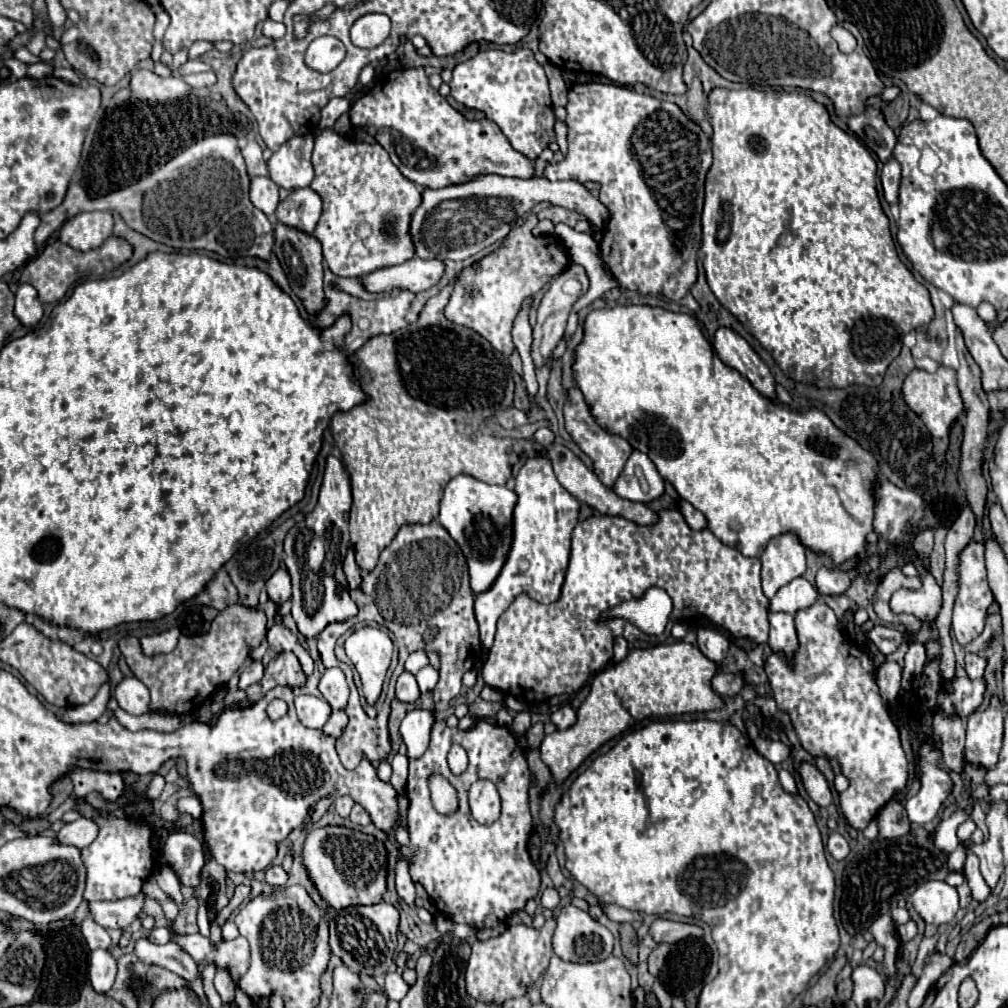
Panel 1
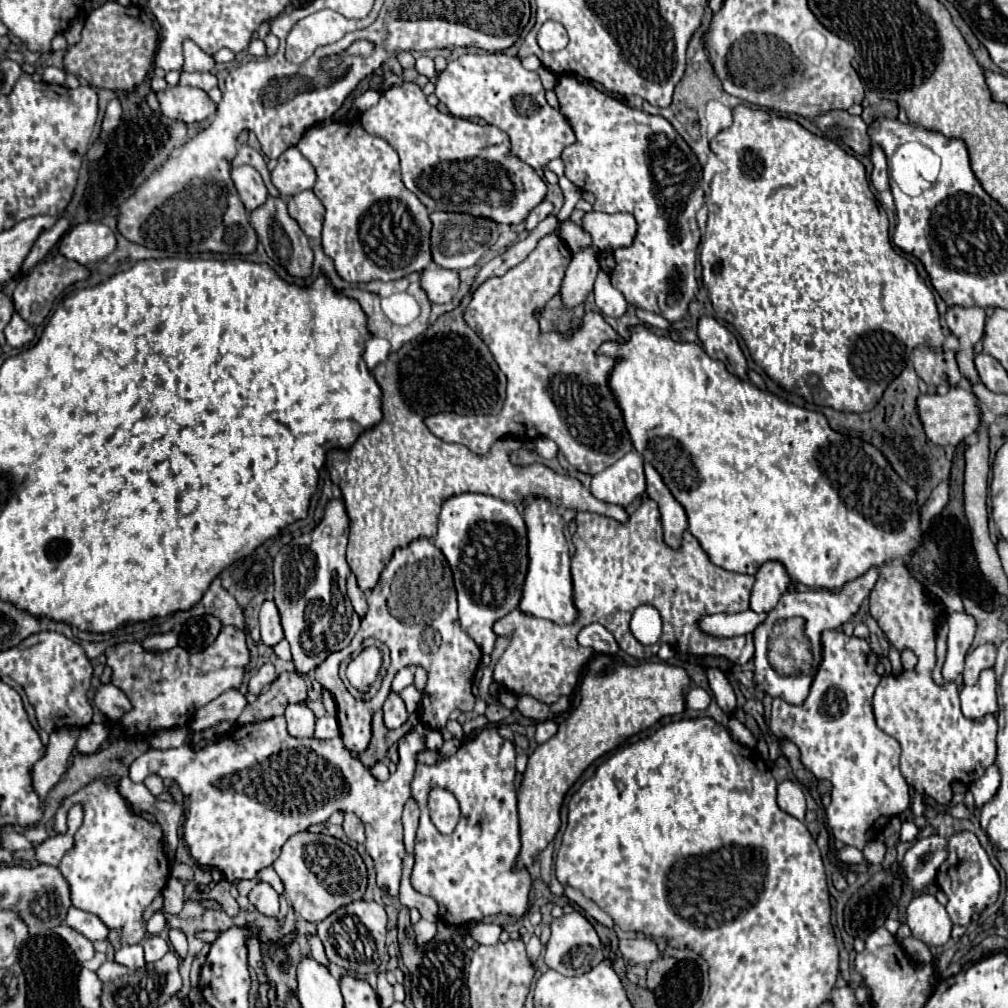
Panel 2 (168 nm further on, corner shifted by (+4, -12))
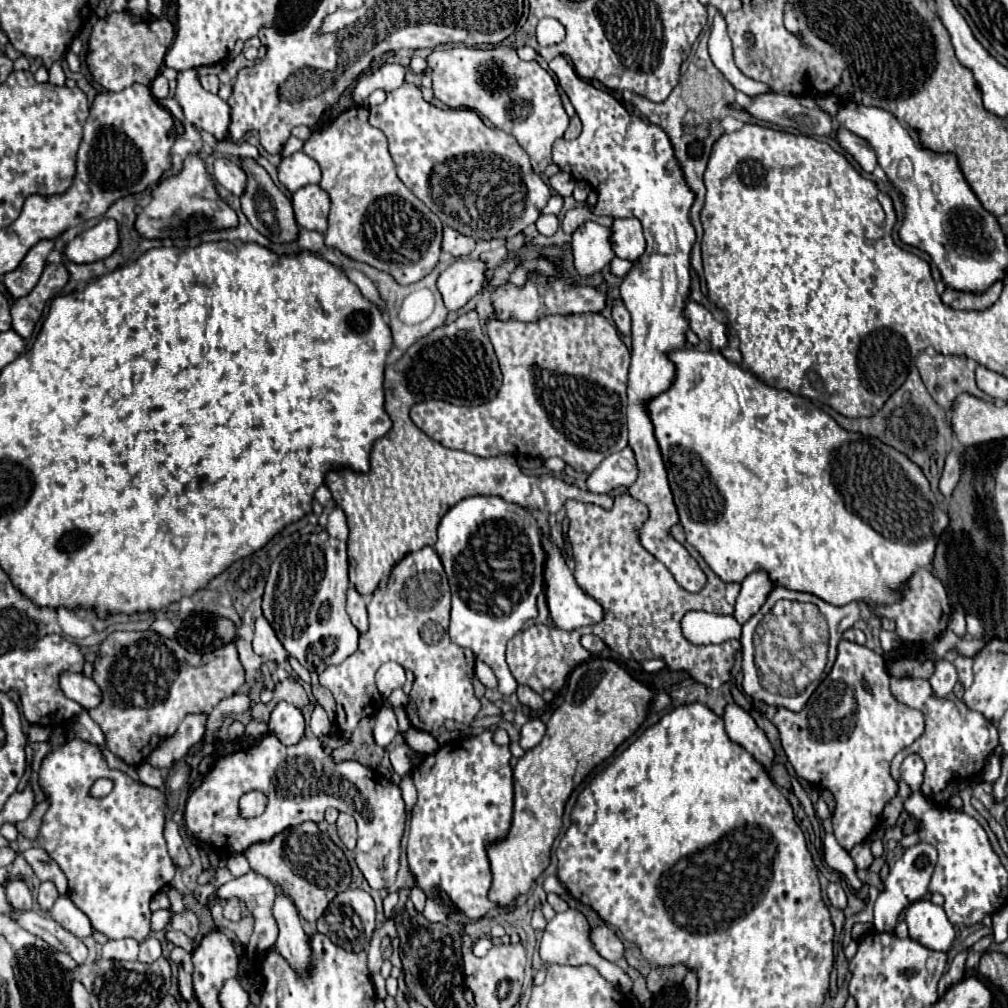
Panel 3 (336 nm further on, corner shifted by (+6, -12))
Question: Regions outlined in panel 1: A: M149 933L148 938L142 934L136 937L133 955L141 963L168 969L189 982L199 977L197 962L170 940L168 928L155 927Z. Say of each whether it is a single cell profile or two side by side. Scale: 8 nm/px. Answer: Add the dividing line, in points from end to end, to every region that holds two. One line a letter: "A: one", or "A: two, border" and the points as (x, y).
A: two, border (148, 938), (156, 944), (164, 944), (169, 939)

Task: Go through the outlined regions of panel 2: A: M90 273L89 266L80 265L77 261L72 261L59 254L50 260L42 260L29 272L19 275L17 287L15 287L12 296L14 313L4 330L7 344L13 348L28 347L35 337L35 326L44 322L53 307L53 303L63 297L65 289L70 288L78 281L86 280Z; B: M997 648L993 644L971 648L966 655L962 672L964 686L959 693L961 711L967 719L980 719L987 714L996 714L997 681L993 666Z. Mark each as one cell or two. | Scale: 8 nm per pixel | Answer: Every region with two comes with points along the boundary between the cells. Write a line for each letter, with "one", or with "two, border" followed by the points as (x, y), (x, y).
A: two, border (14, 310), (24, 320), (34, 327)
B: two, border (992, 668), (986, 668), (978, 676), (974, 684), (964, 685)

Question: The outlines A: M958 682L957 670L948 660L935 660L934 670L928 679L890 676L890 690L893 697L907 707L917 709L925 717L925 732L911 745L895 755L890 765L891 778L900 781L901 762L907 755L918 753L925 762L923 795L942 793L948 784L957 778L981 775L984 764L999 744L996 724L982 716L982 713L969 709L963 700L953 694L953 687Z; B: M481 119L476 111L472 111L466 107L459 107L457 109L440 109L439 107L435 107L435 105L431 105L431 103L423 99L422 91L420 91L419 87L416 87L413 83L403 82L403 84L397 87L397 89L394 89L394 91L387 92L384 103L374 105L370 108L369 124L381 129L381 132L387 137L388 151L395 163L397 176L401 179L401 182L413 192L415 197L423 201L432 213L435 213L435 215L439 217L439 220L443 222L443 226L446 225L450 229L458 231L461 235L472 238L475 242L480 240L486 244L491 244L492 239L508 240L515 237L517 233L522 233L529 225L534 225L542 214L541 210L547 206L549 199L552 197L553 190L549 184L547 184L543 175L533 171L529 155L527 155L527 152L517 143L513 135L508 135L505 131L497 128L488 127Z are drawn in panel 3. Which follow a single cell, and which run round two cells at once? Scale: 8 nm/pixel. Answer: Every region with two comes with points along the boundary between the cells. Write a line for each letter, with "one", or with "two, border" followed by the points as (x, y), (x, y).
A: two, border (928, 680), (931, 692), (935, 697), (942, 697), (952, 692)
B: one

